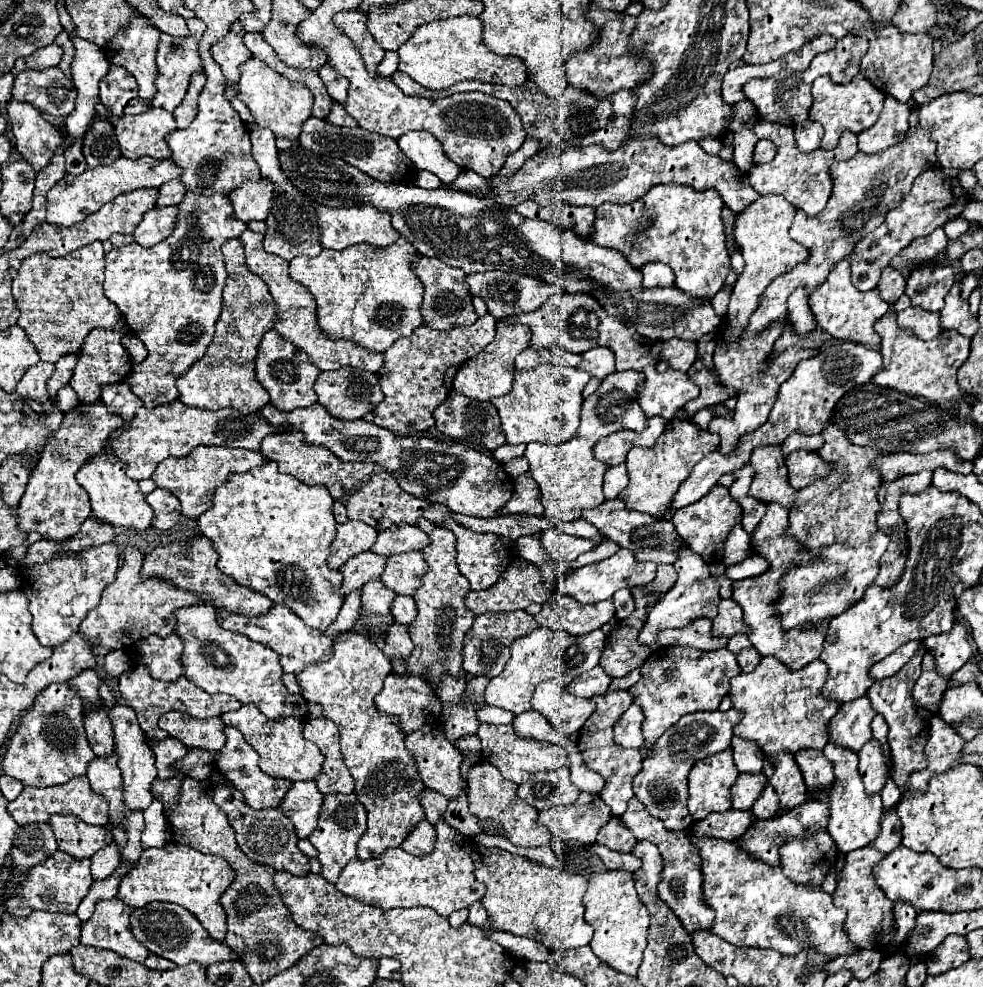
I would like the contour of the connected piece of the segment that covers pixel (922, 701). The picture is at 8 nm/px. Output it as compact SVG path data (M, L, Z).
M925 652L923 664L921 664L921 676L917 678L911 692L913 702L935 714L947 686L949 682L945 682L945 678L937 678L937 672L933 670L933 658L929 658L929 652Z

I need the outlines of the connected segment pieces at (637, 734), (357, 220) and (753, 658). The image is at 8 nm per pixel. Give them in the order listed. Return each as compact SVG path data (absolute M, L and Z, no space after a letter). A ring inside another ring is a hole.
M631 704L621 718L617 720L617 724L613 726L615 732L615 742L623 748L641 748L643 746L643 738L641 738L641 722L643 722L643 714L641 708L637 704Z
M319 206L317 208L317 218L319 218L319 228L321 228L321 244L323 248L333 248L333 250L343 250L353 244L367 242L371 246L389 246L393 244L399 234L391 226L389 214L373 212L371 206L361 206L361 208L327 208Z
M749 648L749 650L745 650L745 654L741 654L741 658L737 658L737 662L739 662L739 666L741 666L741 670L743 672L749 672L749 670L753 670L755 666L757 666L757 662L761 660L761 656L757 654L757 650L753 650L753 648Z

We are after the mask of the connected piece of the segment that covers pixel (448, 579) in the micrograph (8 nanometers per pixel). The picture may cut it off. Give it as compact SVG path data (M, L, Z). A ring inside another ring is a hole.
M435 528L429 532L429 544L421 550L425 562L429 564L427 572L421 578L421 586L415 592L415 602L419 614L409 626L409 636L415 644L411 656L405 660L407 676L421 676L429 682L433 694L439 694L439 684L443 676L467 678L463 670L463 638L465 632L473 626L475 616L465 608L463 596L469 592L467 578L459 572L455 562L455 536L451 530Z

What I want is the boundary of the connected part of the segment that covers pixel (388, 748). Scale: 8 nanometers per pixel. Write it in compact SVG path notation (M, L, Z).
M341 632L337 634L333 642L333 656L327 662L307 666L301 674L297 674L297 680L303 688L303 698L307 702L317 702L323 706L323 712L329 720L333 720L341 732L341 754L345 758L345 764L355 780L355 796L367 810L367 832L363 834L357 856L367 860L381 856L387 848L397 848L405 840L405 836L413 830L413 826L425 818L423 808L419 804L419 794L425 788L421 782L421 776L417 774L417 768L413 764L413 756L405 750L405 734L399 734L397 720L393 716L381 714L375 706L375 696L381 692L385 676L391 672L389 660L381 652L381 648L375 642L369 642L359 632Z

